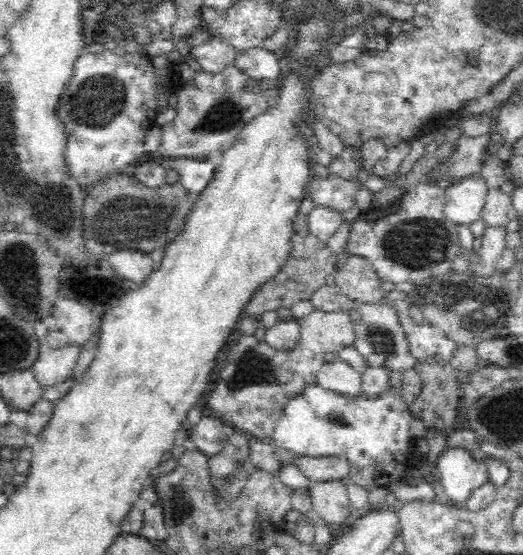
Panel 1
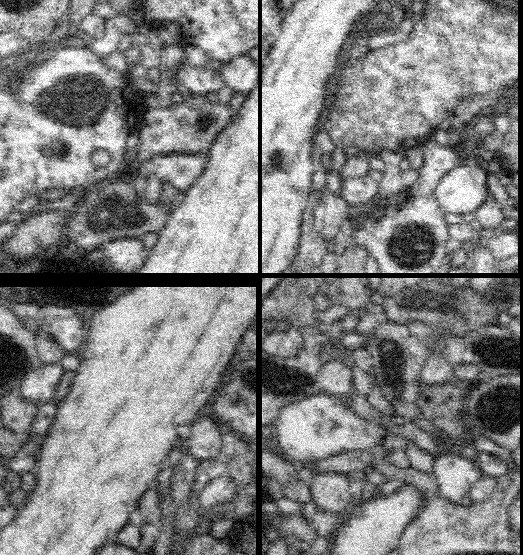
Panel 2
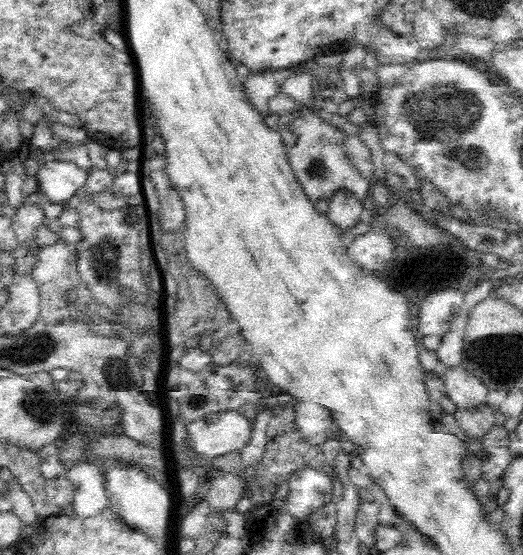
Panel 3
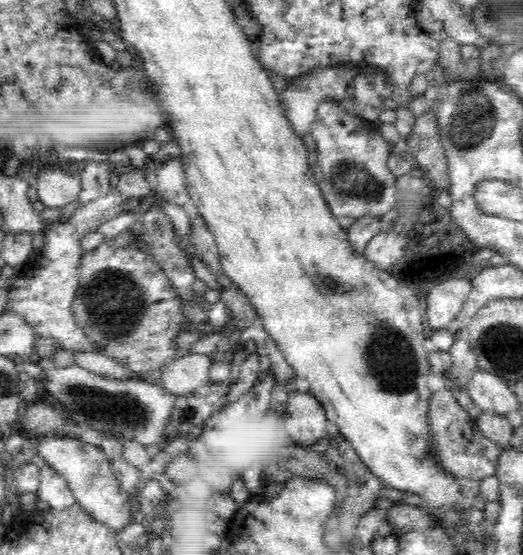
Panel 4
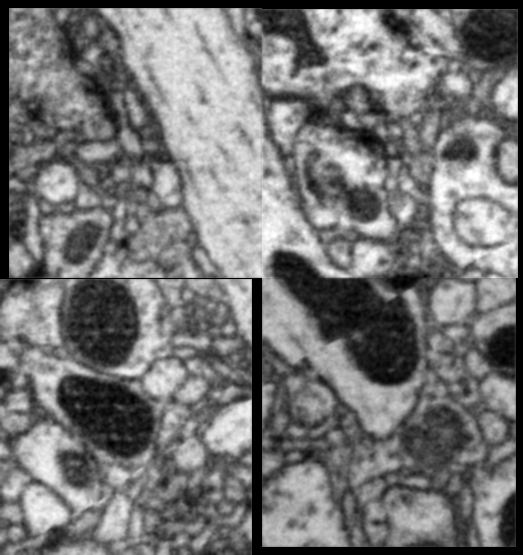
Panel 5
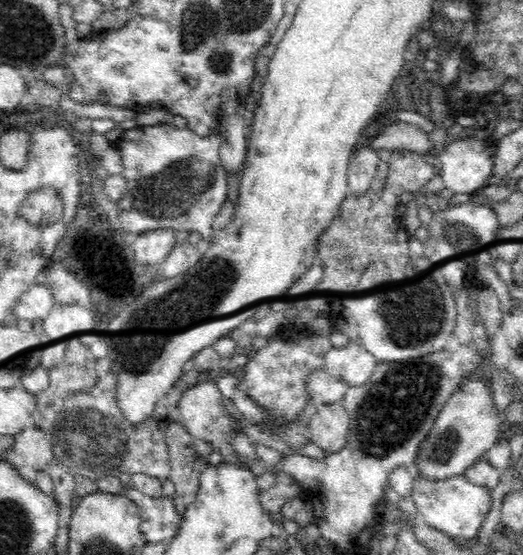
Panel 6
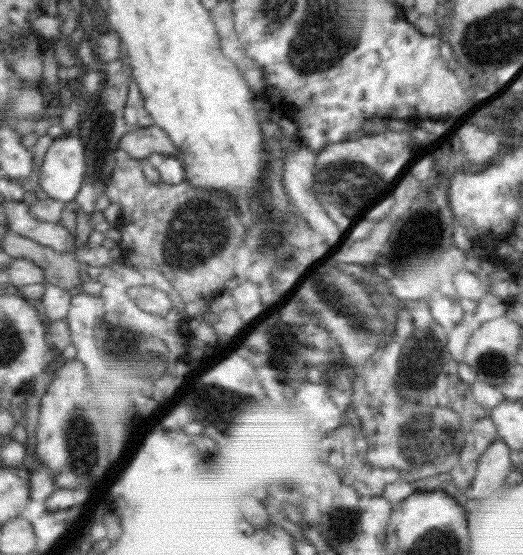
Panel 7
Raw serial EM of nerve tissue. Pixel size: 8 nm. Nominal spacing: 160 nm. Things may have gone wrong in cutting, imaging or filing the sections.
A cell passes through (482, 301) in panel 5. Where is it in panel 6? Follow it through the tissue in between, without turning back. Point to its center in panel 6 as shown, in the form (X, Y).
(35, 302)

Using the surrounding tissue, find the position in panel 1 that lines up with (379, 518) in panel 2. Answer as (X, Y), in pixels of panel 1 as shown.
(382, 519)

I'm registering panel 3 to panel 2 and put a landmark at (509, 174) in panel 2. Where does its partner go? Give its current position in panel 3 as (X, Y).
(9, 168)

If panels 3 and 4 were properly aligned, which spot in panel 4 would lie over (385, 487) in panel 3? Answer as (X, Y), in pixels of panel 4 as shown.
(386, 492)

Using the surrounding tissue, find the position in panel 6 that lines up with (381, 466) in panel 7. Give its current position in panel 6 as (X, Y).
(142, 458)

